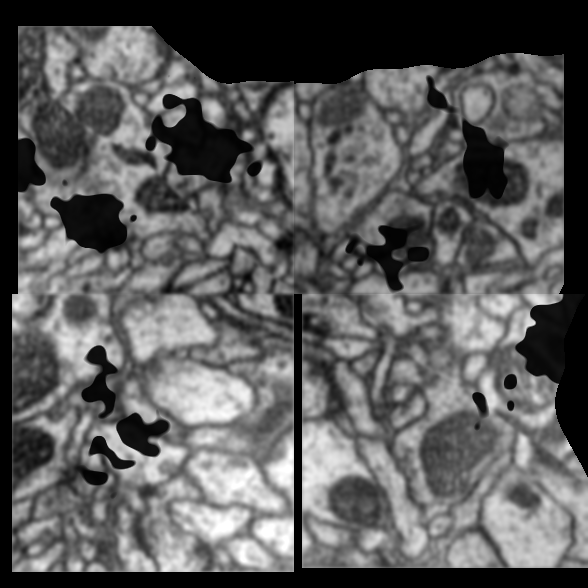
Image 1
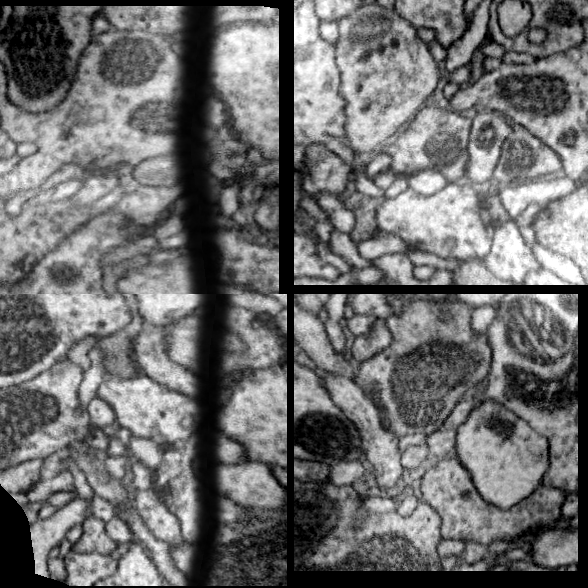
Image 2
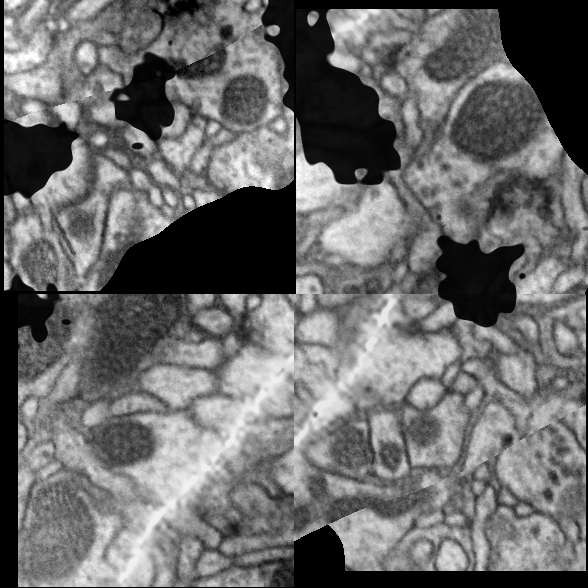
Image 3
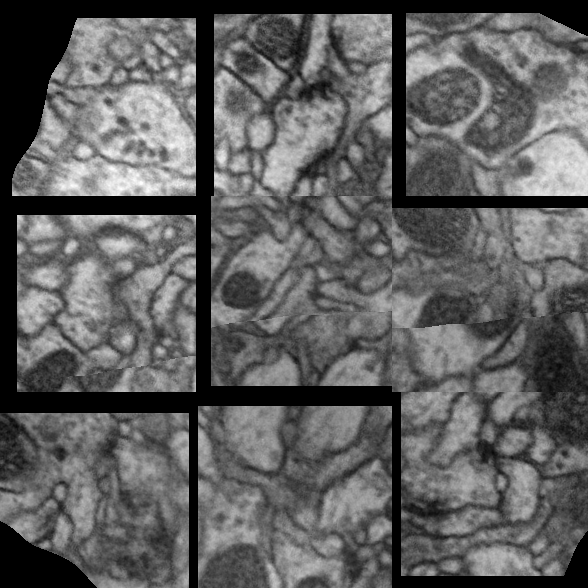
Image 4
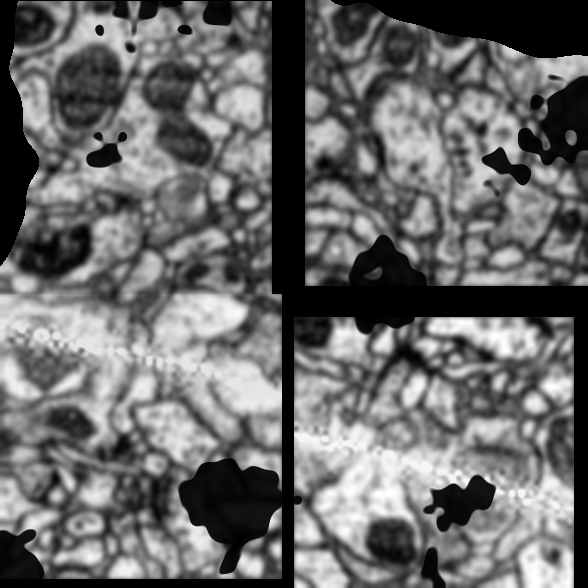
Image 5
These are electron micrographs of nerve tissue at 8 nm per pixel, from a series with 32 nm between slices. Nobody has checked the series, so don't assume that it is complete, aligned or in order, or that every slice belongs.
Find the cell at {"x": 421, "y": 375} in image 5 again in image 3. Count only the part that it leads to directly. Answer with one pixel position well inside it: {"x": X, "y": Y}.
{"x": 164, "y": 577}

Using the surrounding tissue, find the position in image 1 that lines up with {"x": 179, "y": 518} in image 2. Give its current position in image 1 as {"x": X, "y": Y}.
{"x": 157, "y": 561}

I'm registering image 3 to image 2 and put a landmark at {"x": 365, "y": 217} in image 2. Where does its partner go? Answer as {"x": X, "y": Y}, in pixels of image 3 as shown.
{"x": 465, "y": 340}

